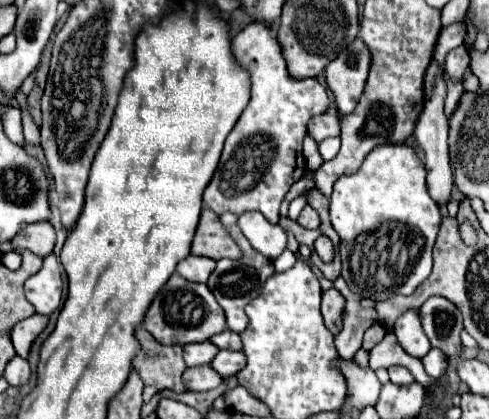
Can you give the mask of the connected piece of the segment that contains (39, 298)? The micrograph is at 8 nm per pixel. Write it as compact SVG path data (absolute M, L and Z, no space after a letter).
M55 254L43 260L43 268L25 282L25 296L35 306L37 314L51 314L61 304L61 270Z

